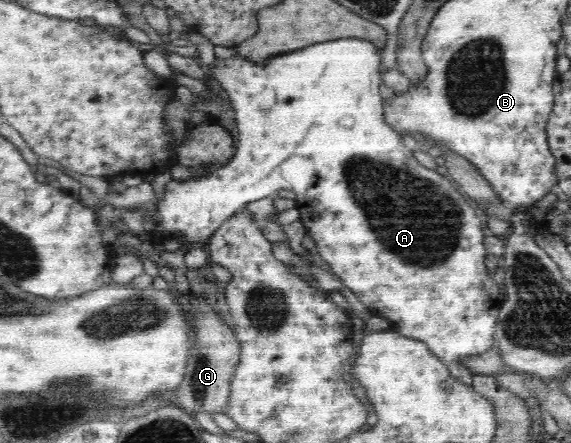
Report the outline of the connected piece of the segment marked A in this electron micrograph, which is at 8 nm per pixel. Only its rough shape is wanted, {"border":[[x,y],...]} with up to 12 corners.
{"border":[[362,38],[215,58],[231,162],[154,240],[293,190],[371,316],[447,366],[504,302],[453,184],[383,119]]}

